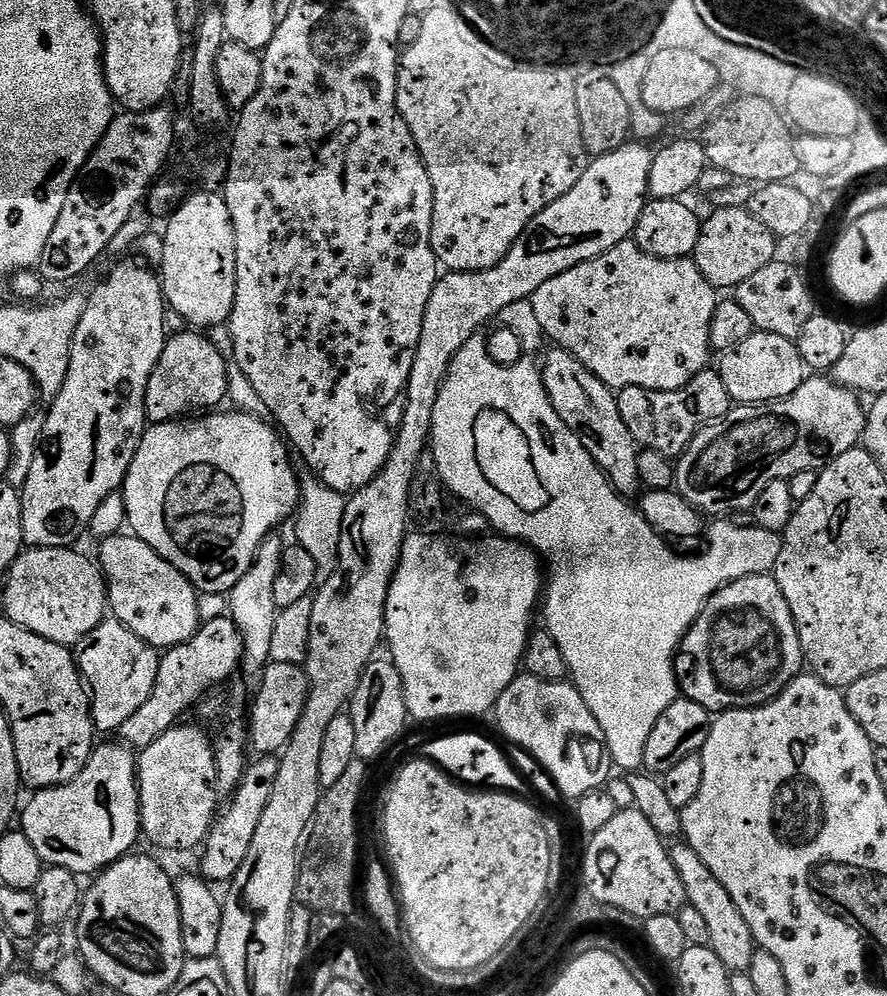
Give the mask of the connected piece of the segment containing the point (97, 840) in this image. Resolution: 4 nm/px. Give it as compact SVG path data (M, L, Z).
M115 742L116 744L104 744L93 751L92 757L88 760L88 765L83 768L78 775L70 782L66 782L57 788L41 788L33 791L32 801L25 803L22 808L22 815L19 817L19 827L26 834L26 838L30 838L30 842L34 845L34 850L38 850L38 854L43 858L45 865L54 868L65 868L70 870L76 877L87 878L95 877L97 874L109 868L114 862L118 862L123 856L129 855L133 851L132 848L136 844L136 839L141 839L142 829L140 827L140 786L138 783L138 756L131 747L125 746L123 743Z

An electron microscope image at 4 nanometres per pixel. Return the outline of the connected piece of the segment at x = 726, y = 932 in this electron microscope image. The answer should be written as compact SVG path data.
M676 842L670 848L672 861L682 878L684 887L684 899L687 904L694 906L702 914L702 919L707 923L710 929L710 942L708 947L722 958L722 966L728 968L729 973L744 974L747 973L750 962L754 954L758 951L758 945L755 938L752 937L750 926L746 926L746 918L742 918L742 910L734 906L734 898L730 898L730 893L726 891L726 886L714 878L710 866L694 854L694 850L686 842Z

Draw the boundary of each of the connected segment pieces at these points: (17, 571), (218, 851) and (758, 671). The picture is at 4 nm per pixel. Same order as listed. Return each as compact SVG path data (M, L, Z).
M75 547L70 548L28 548L21 552L15 562L12 563L12 567L8 569L6 573L6 579L8 579L8 585L4 588L4 608L3 611L6 613L9 620L14 621L15 624L21 624L26 630L30 630L34 634L38 634L42 638L46 638L50 642L55 644L63 644L65 646L76 646L84 641L87 636L102 621L109 615L110 612L110 597L108 595L108 585L106 583L106 577L103 572L100 571L100 565L95 559L87 560L82 553L76 552Z
M264 754L256 759L249 763L242 782L231 793L229 800L232 801L228 809L219 813L218 822L213 823L202 848L204 857L200 860L199 875L216 886L227 885L238 874L242 862L246 862L246 854L250 854L250 842L254 842L254 830L258 830L258 822L262 822L262 814L266 814L270 794L274 794L274 782L278 782L280 756Z
M772 574L747 576L719 588L684 635L678 652L679 691L713 714L770 703L806 664L790 606Z

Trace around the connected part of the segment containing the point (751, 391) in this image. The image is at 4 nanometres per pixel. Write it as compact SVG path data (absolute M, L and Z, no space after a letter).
M753 332L746 342L734 346L734 350L723 353L719 357L718 371L722 382L726 382L726 390L730 390L730 398L737 405L770 404L773 400L784 400L792 396L798 386L806 379L804 359L800 356L795 343L778 334Z

